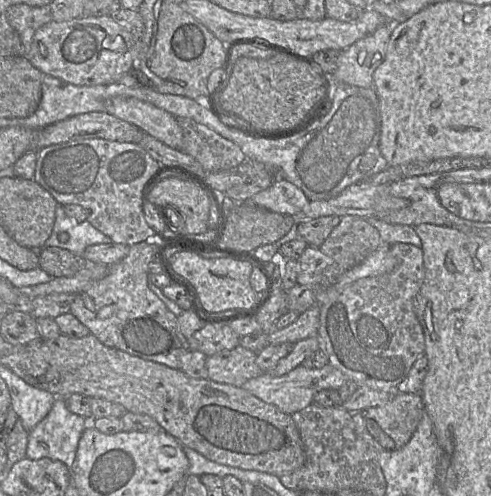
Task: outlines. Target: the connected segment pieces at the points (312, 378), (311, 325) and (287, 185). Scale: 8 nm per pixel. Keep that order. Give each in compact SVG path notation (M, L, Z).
M331 364L322 368L306 368L299 365L287 374L272 376L270 373L261 373L248 380L242 387L260 400L276 406L283 413L292 415L313 403L314 395L321 390L339 390L348 378Z
M314 305L301 313L298 318L287 327L272 331L268 335L268 344L277 345L293 343L316 335L320 325L320 306Z
M276 178L269 188L245 202L277 213L297 216L310 201L297 186L283 178Z

